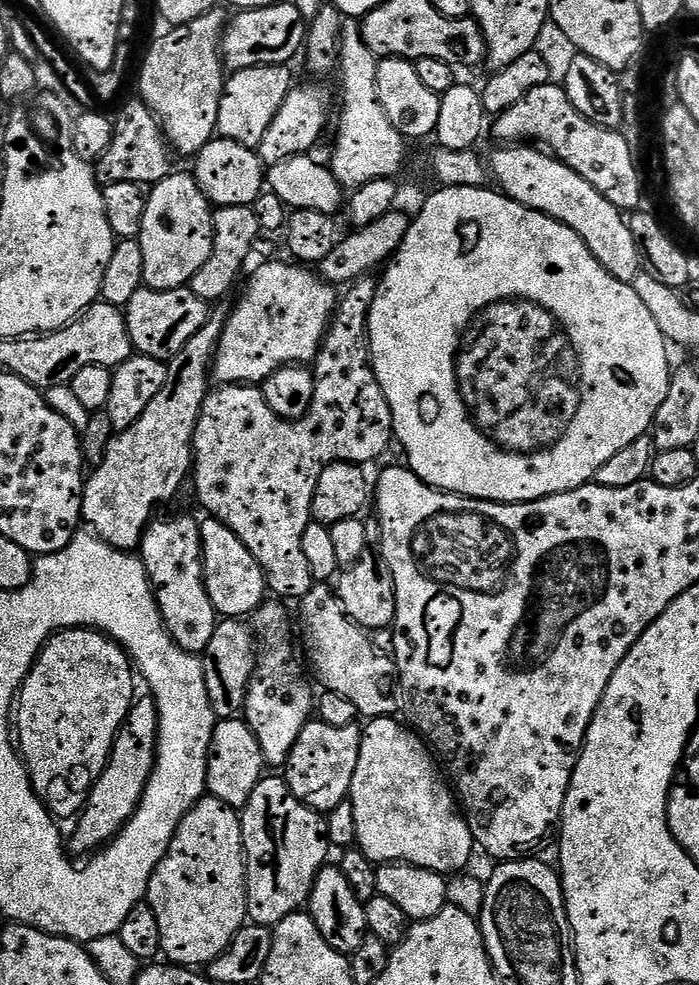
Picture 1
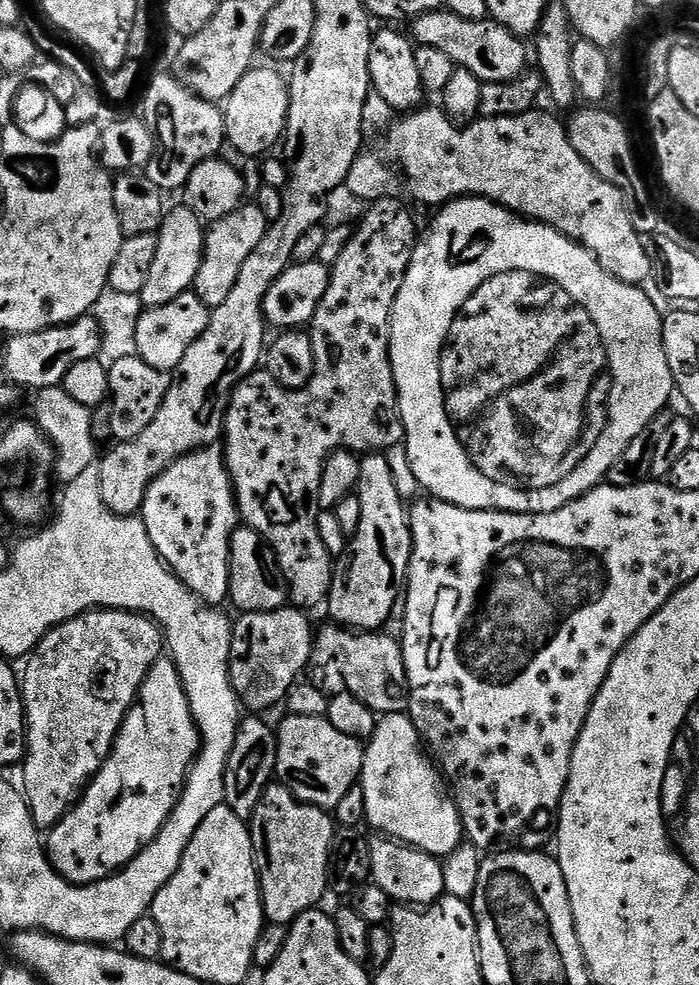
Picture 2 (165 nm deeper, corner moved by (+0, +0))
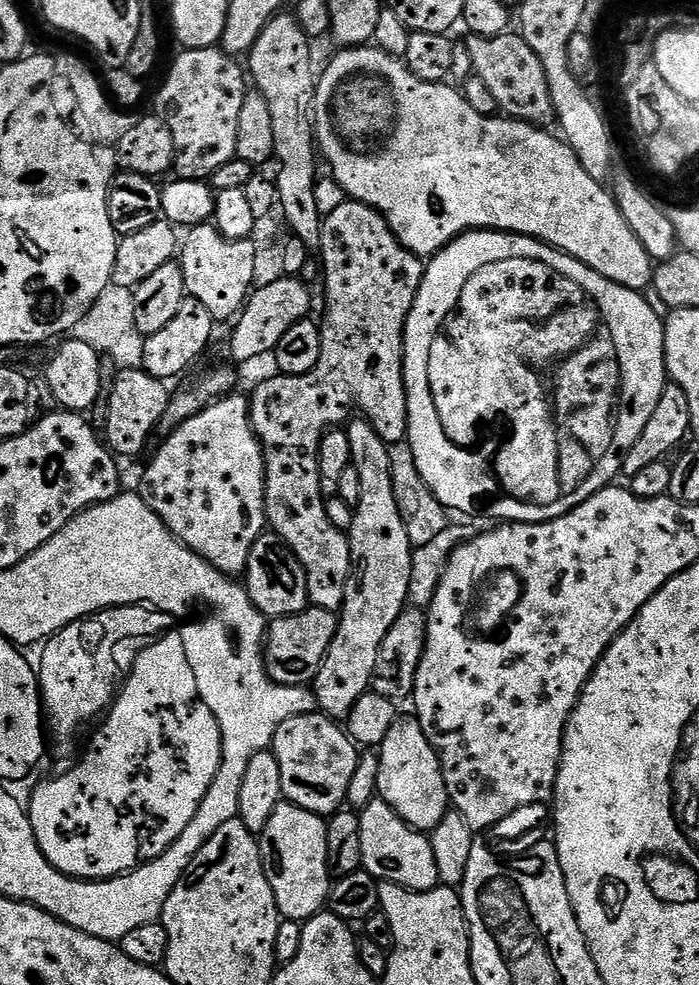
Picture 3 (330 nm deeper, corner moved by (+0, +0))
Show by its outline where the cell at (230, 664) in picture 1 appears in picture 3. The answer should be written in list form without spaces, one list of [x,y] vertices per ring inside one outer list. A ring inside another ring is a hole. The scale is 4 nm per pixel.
[[[311,606],[296,616],[277,616],[267,625],[264,666],[275,684],[308,686],[319,677],[330,642],[336,633],[338,616]]]

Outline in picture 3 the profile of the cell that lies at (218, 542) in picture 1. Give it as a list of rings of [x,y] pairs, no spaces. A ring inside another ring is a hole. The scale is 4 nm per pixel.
[[[271,530],[265,531],[258,542],[254,542],[254,550],[250,550],[246,587],[254,606],[265,618],[296,616],[309,607],[306,570],[290,545]]]

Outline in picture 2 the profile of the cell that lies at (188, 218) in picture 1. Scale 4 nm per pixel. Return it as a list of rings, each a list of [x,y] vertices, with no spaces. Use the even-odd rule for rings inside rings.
[[[187,206],[179,207],[173,212],[171,209],[165,215],[156,236],[158,254],[154,254],[154,267],[150,269],[150,278],[146,278],[146,286],[142,286],[139,294],[144,308],[157,308],[166,306],[166,302],[174,302],[174,298],[191,289],[194,278],[198,274],[198,266],[202,266],[205,225]]]

